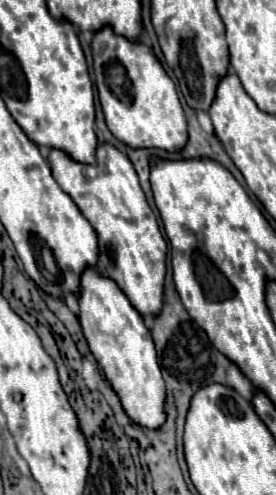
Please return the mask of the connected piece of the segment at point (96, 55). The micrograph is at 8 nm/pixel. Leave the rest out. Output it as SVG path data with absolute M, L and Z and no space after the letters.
M110 26L98 30L92 42L94 76L106 124L114 138L130 148L158 148L180 152L188 142L188 128L178 92L162 64L142 42L116 36Z

